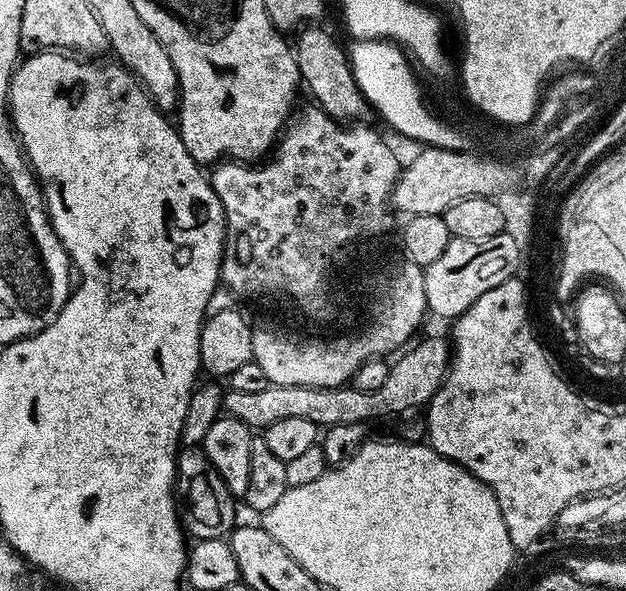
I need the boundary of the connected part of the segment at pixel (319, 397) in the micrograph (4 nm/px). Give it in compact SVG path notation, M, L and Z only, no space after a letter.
M440 336L419 340L401 351L395 357L396 361L391 361L385 382L379 390L354 390L350 386L315 388L268 384L259 392L225 391L223 411L238 418L238 422L246 422L246 426L253 430L269 428L274 426L274 422L282 422L286 418L306 418L306 422L314 422L327 430L334 426L364 426L367 420L380 420L383 416L396 416L399 412L412 412L415 408L423 409L432 401L448 376L450 344L445 337L444 341Z

